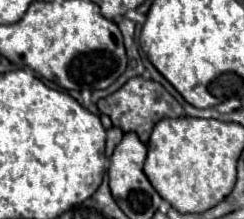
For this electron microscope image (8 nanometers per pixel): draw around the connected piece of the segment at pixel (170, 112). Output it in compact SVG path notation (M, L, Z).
M143 77L129 79L119 91L101 99L97 103L97 107L103 115L107 115L113 121L115 127L119 127L123 133L127 133L127 131L137 133L143 143L147 143L157 121L161 121L165 117L181 117L183 115L183 107L177 103L177 99L173 95L169 95L163 89L163 85L159 85L157 81L147 81Z

